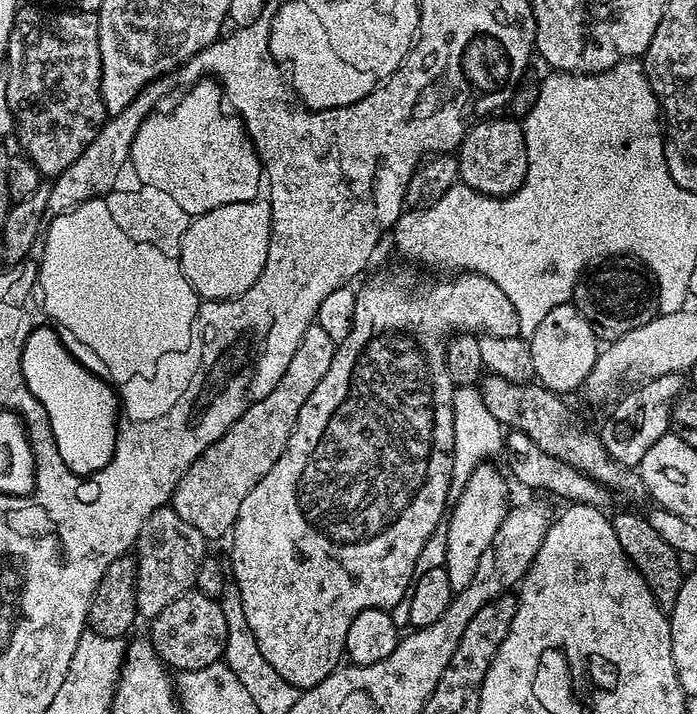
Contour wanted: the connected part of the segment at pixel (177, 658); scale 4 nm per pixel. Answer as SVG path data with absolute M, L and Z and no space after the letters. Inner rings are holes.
M199 590L183 592L162 614L151 617L150 639L158 658L177 673L202 670L202 666L217 664L222 660L226 642L226 621L219 599L208 597Z

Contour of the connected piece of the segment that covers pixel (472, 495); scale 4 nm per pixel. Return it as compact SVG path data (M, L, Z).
M492 462L477 466L474 474L470 474L470 478L459 492L460 497L457 500L455 497L446 516L446 527L443 529L446 538L446 562L443 567L450 578L453 593L466 590L466 586L470 586L478 561L482 559L482 553L486 550L486 546L490 546L494 534L498 534L510 507L508 488Z

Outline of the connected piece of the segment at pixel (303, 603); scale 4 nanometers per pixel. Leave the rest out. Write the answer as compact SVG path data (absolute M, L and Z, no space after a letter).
M384 268L381 272L374 273L364 285L359 285L356 293L356 305L354 306L354 322L352 323L350 334L346 334L346 338L337 343L334 362L330 362L330 370L326 370L326 374L322 374L322 382L318 382L318 386L314 386L314 394L310 394L310 398L306 398L306 402L298 414L298 422L290 434L290 442L286 442L286 450L282 450L282 458L278 458L278 462L274 462L274 466L270 466L270 474L266 474L262 478L262 482L258 482L258 486L254 486L254 490L250 490L250 494L246 494L246 499L242 501L242 506L238 509L238 518L234 522L234 526L230 533L230 541L232 540L231 579L234 580L238 586L238 593L241 594L242 607L246 612L246 619L250 624L250 630L253 631L254 638L257 639L258 648L261 651L262 657L266 658L266 661L274 666L274 670L276 670L286 682L292 683L293 686L299 690L318 686L318 682L322 682L322 678L326 678L331 672L341 667L342 645L346 638L346 630L350 626L352 619L358 614L362 614L362 610L366 610L367 608L392 610L395 609L395 604L403 605L405 603L406 597L410 591L410 585L418 572L416 566L418 554L422 552L422 546L426 546L428 539L432 536L433 532L441 527L442 521L445 519L446 509L450 504L450 496L448 500L448 488L451 489L453 487L452 451L454 450L454 406L452 405L454 385L448 373L445 344L445 341L449 339L450 333L453 330L471 330L476 334L485 332L490 336L521 335L520 323L518 322L518 310L514 310L514 302L510 302L510 298L506 298L506 294L502 294L502 286L490 282L490 278L480 276L477 272L462 272L453 275L453 277L453 280L431 280L428 276L419 276L412 268Z

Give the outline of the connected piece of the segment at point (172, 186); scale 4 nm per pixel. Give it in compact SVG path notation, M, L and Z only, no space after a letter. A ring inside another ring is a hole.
M205 78L191 85L185 92L188 93L173 106L172 112L153 111L152 115L140 123L140 129L134 134L130 168L136 171L137 181L141 185L156 186L158 192L174 198L174 202L190 218L217 210L222 205L255 200L260 194L260 161L256 158L256 148L239 117L224 116L226 101L219 83L215 79Z

